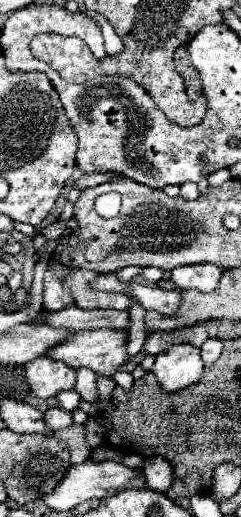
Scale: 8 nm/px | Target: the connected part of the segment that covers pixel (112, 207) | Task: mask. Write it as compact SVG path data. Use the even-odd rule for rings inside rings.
M106 193L106 195L96 197L96 211L106 219L116 217L120 213L120 195L118 193Z

